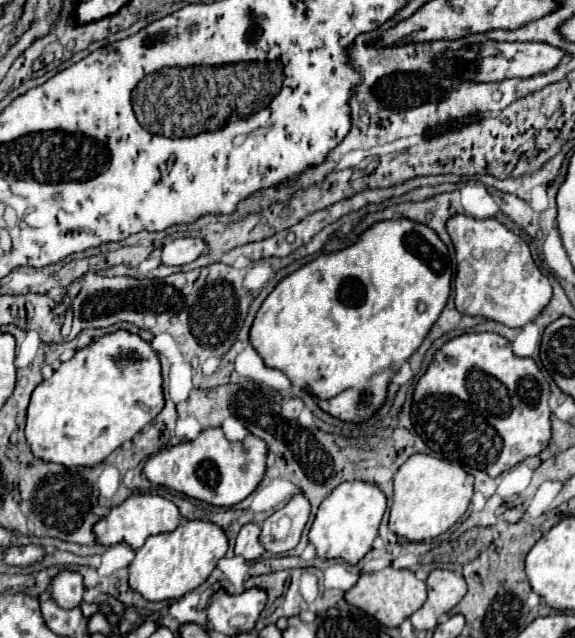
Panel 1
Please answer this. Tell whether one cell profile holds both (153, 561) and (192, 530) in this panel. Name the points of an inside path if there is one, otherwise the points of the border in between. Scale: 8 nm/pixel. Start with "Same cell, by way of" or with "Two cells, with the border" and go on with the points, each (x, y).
Same cell, by way of (169, 561), (177, 552), (187, 544)

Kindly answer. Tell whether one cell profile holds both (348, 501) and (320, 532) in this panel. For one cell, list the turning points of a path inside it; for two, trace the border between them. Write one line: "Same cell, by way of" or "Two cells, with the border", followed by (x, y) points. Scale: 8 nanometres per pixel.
Same cell, by way of (330, 516)

